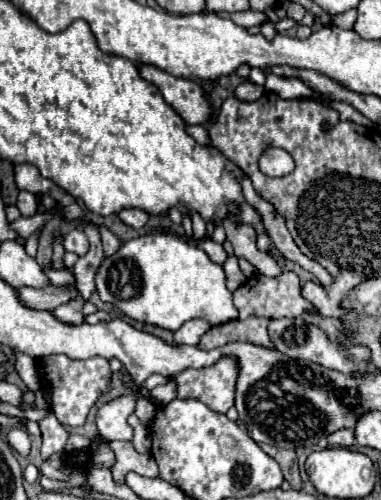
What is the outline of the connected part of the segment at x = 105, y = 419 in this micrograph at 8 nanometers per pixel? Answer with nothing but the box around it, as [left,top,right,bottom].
[96,396,136,440]

